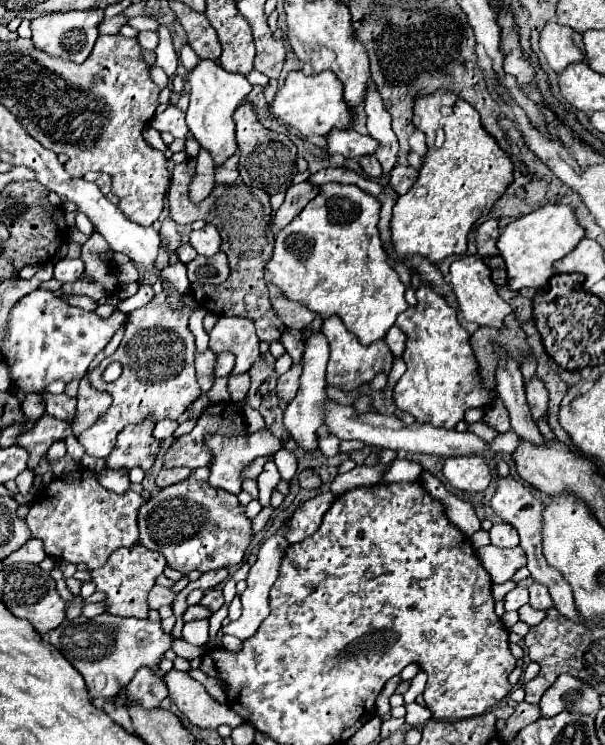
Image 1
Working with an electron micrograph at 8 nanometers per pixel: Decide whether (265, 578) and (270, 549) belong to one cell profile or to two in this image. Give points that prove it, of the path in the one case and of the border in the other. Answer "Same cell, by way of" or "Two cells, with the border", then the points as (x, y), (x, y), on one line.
Same cell, by way of (267, 564)

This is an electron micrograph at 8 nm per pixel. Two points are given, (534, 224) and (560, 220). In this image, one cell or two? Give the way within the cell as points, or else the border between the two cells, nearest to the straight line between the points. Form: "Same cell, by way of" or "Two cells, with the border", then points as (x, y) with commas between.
Same cell, by way of (547, 226)

